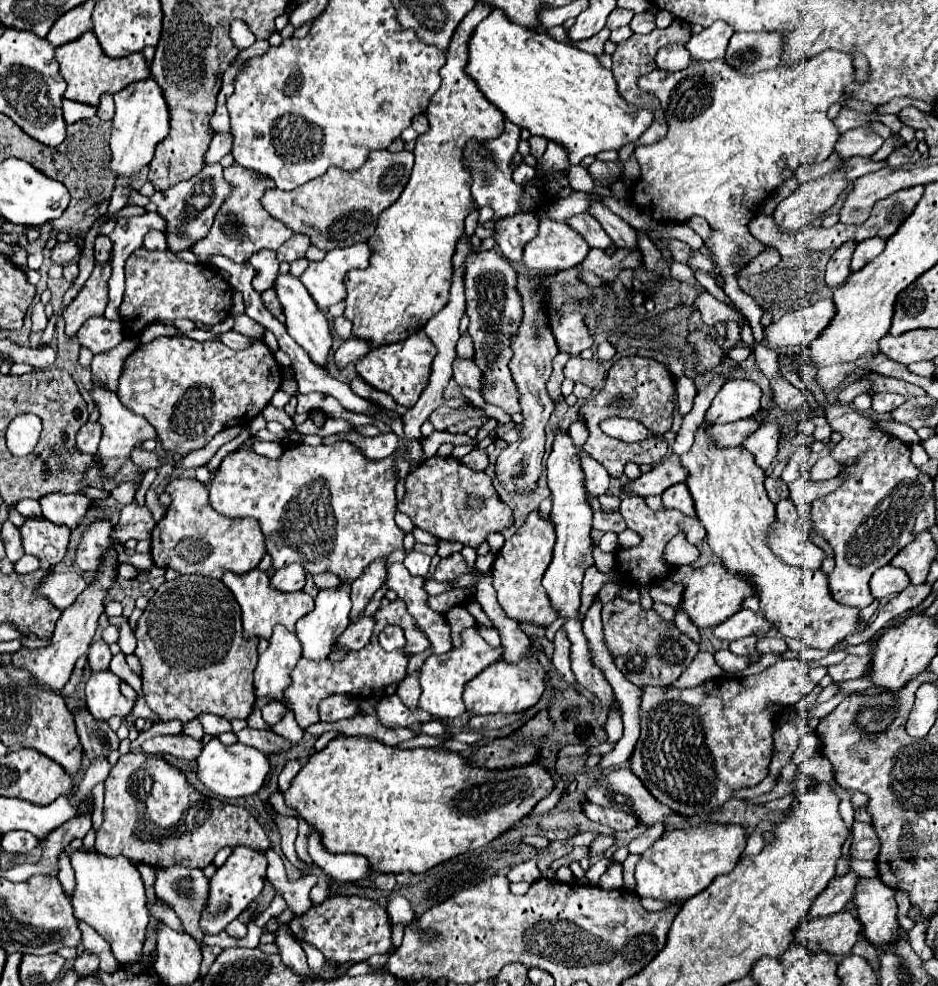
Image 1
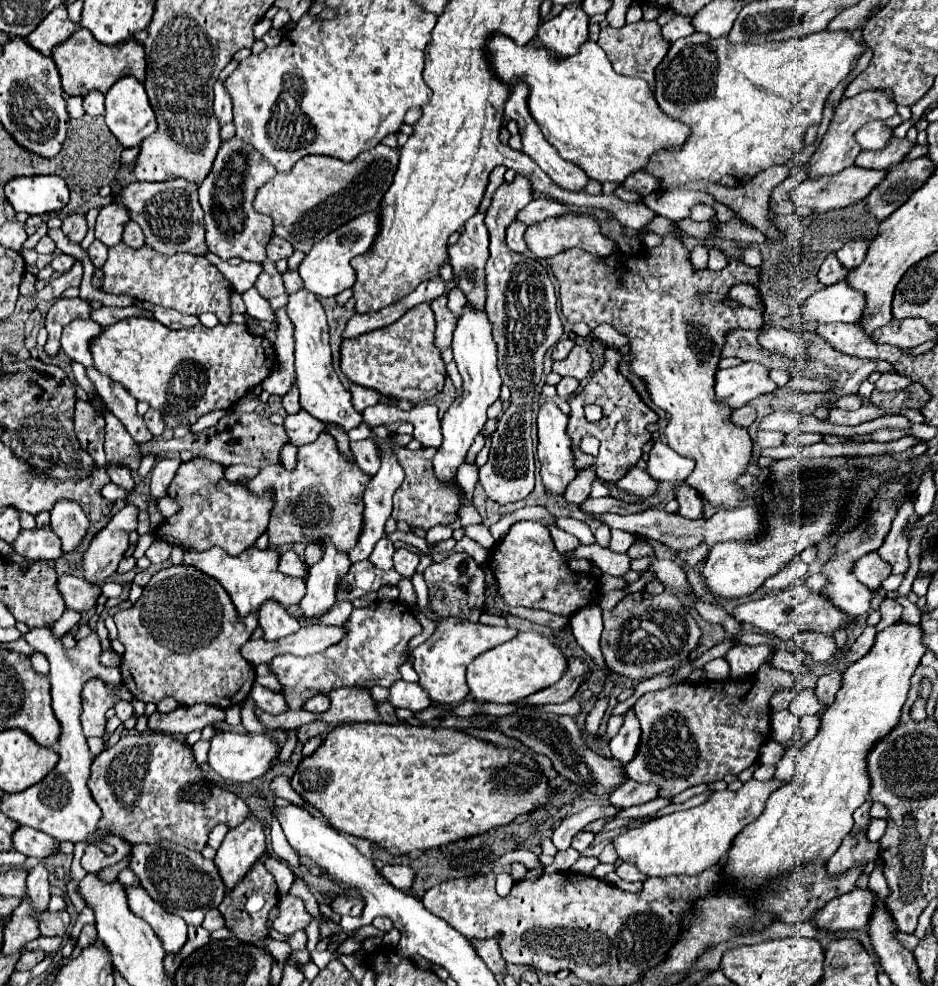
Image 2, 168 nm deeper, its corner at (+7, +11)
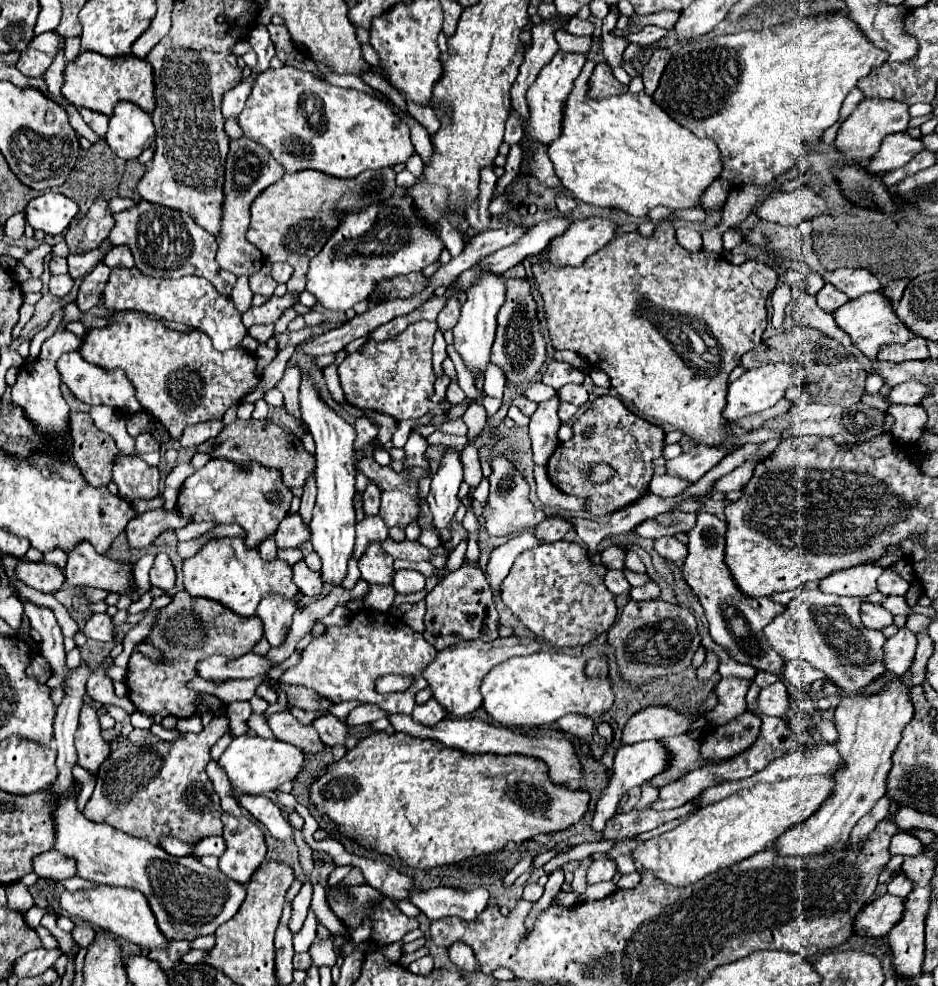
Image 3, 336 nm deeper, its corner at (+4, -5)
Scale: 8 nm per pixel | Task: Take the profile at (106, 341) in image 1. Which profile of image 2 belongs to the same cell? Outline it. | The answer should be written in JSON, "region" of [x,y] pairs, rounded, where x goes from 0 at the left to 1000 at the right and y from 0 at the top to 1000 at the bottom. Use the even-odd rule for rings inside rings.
{"region":[[[93,323],[93,325],[78,325],[67,335],[65,353],[76,365],[86,367],[88,371],[99,371],[97,345],[103,343],[106,337],[110,337],[110,333],[103,327],[99,327],[97,323]]]}

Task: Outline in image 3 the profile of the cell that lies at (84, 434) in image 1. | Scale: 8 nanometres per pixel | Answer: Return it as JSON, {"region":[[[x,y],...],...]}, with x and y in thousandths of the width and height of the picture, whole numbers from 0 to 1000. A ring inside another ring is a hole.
{"region":[[[94,418],[75,420],[77,465],[90,485],[100,493],[113,493],[119,487],[119,473],[126,462],[124,448],[117,440],[107,438]]]}

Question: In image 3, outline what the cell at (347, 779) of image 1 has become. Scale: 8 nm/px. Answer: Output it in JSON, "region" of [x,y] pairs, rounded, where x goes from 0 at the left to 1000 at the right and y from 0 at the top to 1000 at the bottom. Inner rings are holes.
{"region":[[[399,742],[397,746],[384,751],[384,755],[375,761],[369,763],[369,767],[352,777],[352,783],[343,785],[330,799],[330,813],[337,819],[343,819],[343,824],[348,828],[352,828],[367,846],[371,846],[373,850],[380,850],[386,856],[386,850],[392,850],[399,860],[407,866],[414,868],[424,868],[433,878],[439,880],[463,880],[463,878],[473,878],[473,876],[486,876],[490,872],[497,872],[501,868],[510,868],[510,866],[525,866],[525,864],[533,864],[537,862],[537,858],[542,854],[561,854],[565,850],[569,850],[576,844],[597,844],[603,842],[606,838],[618,834],[623,830],[623,826],[627,824],[627,813],[629,813],[629,803],[627,801],[610,801],[601,795],[591,795],[584,787],[584,779],[582,775],[578,775],[578,771],[569,771],[563,767],[527,767],[527,765],[510,765],[510,767],[501,767],[493,761],[486,759],[478,759],[471,753],[465,751],[450,751],[450,748],[441,748],[437,744],[431,742],[420,742],[420,744],[412,744],[412,742]]]}

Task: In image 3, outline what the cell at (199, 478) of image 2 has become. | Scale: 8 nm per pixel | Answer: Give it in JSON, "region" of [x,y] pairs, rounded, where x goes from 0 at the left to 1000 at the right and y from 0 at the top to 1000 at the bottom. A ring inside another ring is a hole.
{"region":[[[226,465],[194,491],[188,515],[205,529],[256,531],[262,538],[262,552],[269,556],[294,540],[296,531],[309,517],[311,505],[311,497],[303,493],[299,477],[279,475],[279,471],[271,467],[258,475],[247,467]]]}

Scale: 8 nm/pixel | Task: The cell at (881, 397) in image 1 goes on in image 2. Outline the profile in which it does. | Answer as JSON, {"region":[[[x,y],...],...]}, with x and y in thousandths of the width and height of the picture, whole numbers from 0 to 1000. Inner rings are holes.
{"region":[[[952,377],[952,379],[939,379],[939,383],[933,387],[933,394],[939,398],[950,398],[950,396],[961,396],[967,389],[971,389],[969,383]]]}

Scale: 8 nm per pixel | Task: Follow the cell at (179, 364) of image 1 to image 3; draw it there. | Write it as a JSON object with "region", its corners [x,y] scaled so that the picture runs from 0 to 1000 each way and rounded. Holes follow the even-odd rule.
{"region":[[[139,314],[117,318],[115,327],[119,327],[119,329],[111,331],[111,333],[96,333],[87,343],[87,351],[83,357],[96,369],[111,371],[115,375],[130,373],[136,379],[136,383],[141,385],[141,389],[145,394],[145,404],[149,406],[149,410],[164,424],[171,426],[171,430],[181,438],[181,442],[186,446],[190,446],[194,442],[194,436],[198,432],[237,424],[247,408],[256,408],[262,402],[262,398],[275,389],[275,383],[271,381],[273,365],[269,359],[258,357],[256,353],[232,357],[226,351],[224,341],[220,341],[213,335],[205,335],[205,337],[179,335],[173,327],[162,325],[156,318],[139,316]]]}

